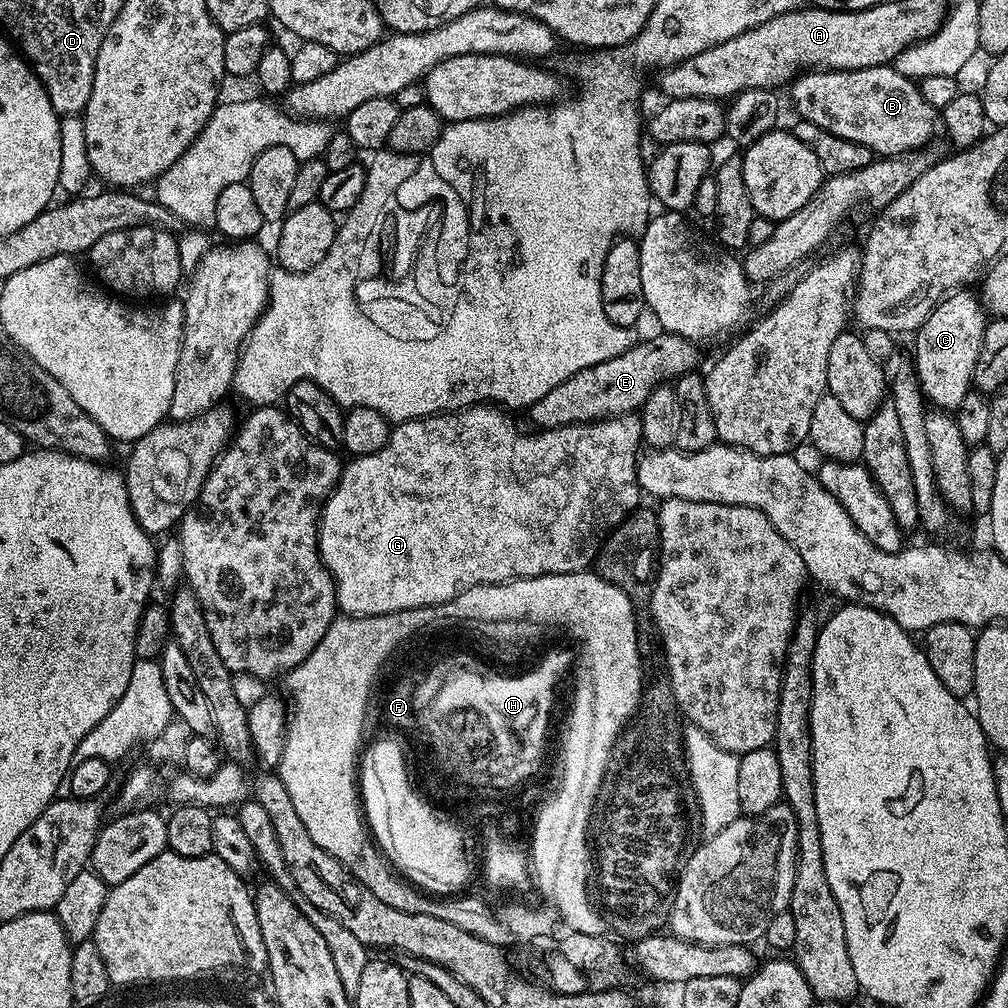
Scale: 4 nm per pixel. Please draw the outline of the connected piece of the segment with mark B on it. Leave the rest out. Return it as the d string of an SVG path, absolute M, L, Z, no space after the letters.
M896 66L863 68L838 72L835 70L808 70L791 81L792 104L801 116L801 121L818 125L828 132L838 134L852 142L866 146L877 157L900 157L908 152L923 149L938 130L938 112L923 97L921 85L910 77L903 76Z

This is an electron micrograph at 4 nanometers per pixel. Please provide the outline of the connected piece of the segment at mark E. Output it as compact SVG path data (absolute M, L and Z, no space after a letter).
M664 334L652 340L637 341L612 359L603 360L576 372L564 382L559 383L553 390L550 390L550 393L544 395L543 398L532 402L534 405L534 420L538 420L538 422L562 422L562 420L568 420L568 418L574 418L574 416L583 416L587 422L590 422L609 416L621 415L627 410L639 409L657 384L661 384L669 378L683 375L695 367L694 360L696 356L690 346L692 344L679 334L675 335L674 338L672 342L673 352L670 350L670 338Z

